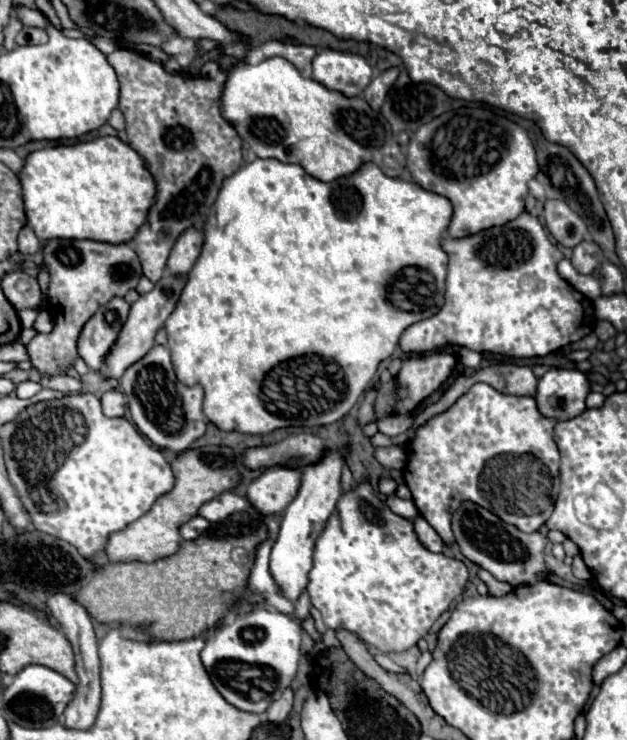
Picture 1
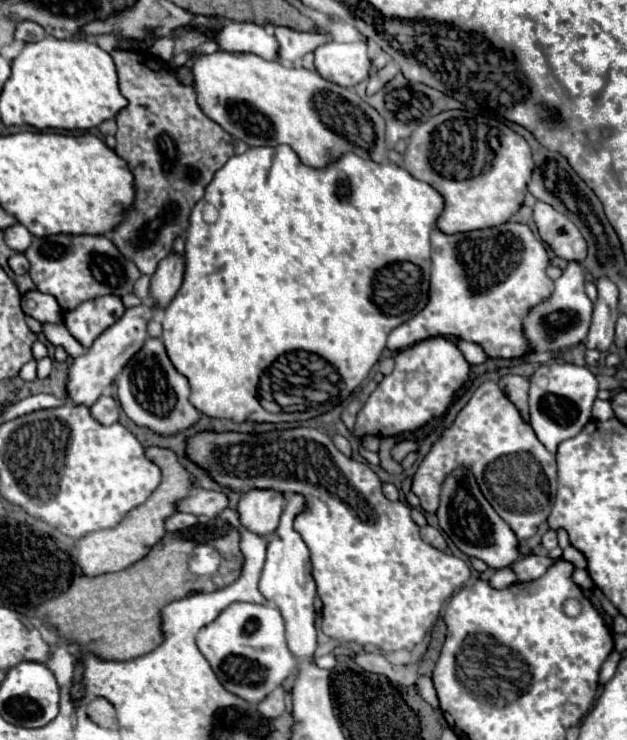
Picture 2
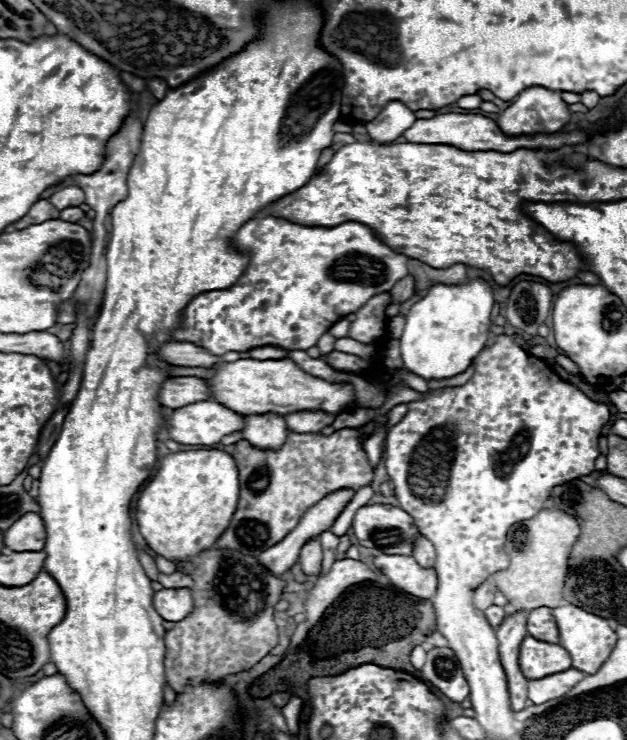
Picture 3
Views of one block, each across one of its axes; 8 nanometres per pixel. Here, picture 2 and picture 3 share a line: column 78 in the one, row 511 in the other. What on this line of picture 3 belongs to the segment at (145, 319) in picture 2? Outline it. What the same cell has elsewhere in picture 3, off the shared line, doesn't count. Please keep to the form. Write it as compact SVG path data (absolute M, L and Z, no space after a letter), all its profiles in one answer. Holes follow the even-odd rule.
M364 504L352 520L356 540L368 540L368 548L380 548L382 554L412 554L416 524L410 514L392 504Z

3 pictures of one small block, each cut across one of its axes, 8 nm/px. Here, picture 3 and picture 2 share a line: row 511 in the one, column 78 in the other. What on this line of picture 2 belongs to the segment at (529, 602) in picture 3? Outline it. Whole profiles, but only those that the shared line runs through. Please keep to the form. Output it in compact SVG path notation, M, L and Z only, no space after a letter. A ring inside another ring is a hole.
M152 446L152 448L146 448L146 456L154 464L160 466L162 482L152 492L152 496L142 506L128 512L116 528L92 532L76 542L78 562L80 562L86 576L100 576L100 574L108 574L108 572L118 572L118 570L124 570L130 564L136 564L138 560L142 560L152 550L152 546L158 544L162 540L162 536L166 534L164 522L176 512L174 504L178 504L178 500L182 500L182 496L190 496L190 492L194 488L194 476L188 474L188 470L178 462L178 456L172 450Z

